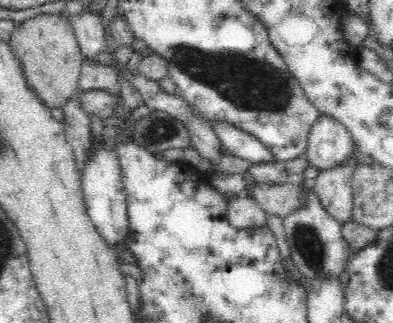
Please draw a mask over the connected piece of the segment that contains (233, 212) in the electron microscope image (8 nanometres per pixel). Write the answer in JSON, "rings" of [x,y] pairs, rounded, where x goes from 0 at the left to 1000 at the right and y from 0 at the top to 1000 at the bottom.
{"rings":[[[628,598],[580,625],[575,666],[593,706],[628,709],[674,697],[677,659],[649,619],[628,610]]]}

